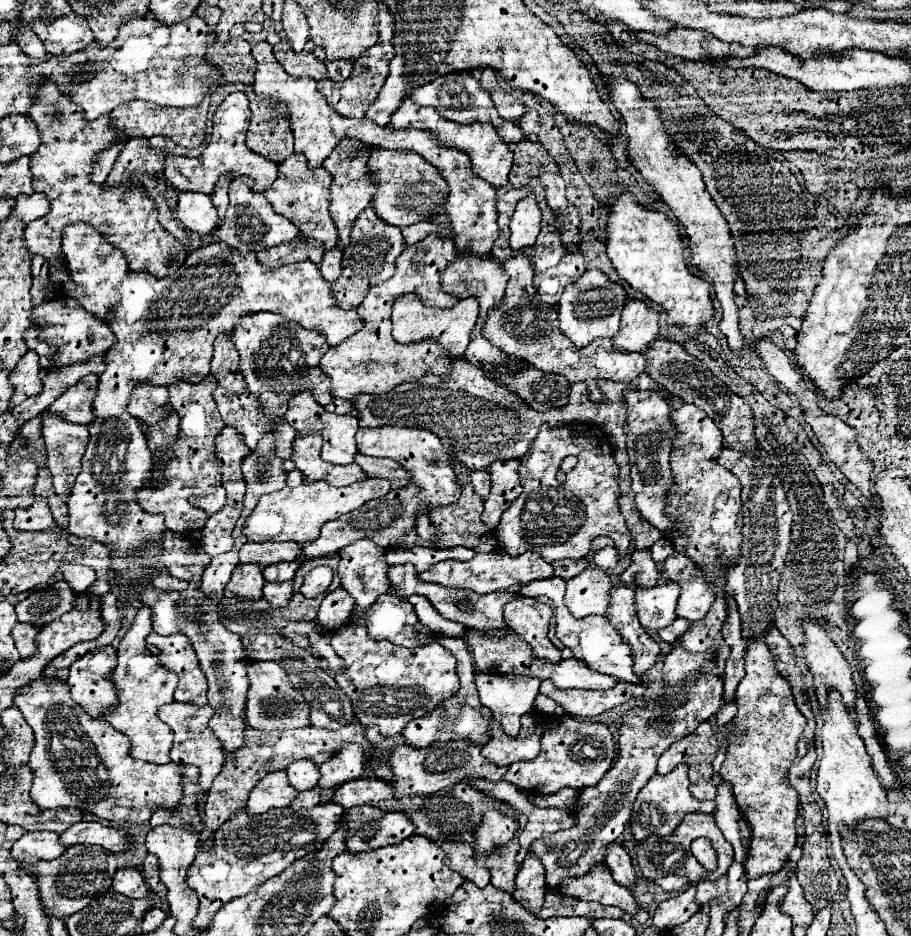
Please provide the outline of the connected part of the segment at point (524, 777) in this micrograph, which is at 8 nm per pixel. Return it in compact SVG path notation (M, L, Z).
M560 716L552 720L550 726L544 730L540 754L534 760L510 764L504 778L512 784L518 784L530 794L554 794L566 786L570 788L596 786L600 778L610 770L612 760L614 760L614 740L606 724Z

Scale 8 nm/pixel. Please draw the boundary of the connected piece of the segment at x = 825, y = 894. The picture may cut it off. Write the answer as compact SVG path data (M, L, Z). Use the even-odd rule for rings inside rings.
M808 798L808 806L802 806L806 834L804 834L804 842L802 842L802 858L798 860L798 874L796 876L798 876L798 882L804 888L806 900L812 904L814 912L818 912L824 904L830 902L830 898L838 890L838 878L836 878L836 872L834 872L834 868L830 864L830 858L828 858L828 840L826 840L824 826L820 824L822 822L820 808L818 808L818 804L812 804L810 800L814 800L814 798Z

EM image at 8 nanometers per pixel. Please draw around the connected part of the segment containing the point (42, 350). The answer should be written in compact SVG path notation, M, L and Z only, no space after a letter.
M32 326L28 328L28 336L24 336L24 340L26 340L28 348L32 348L32 350L38 352L38 356L40 356L40 368L48 368L48 364L52 364L52 360L50 360L52 358L52 346L36 340L36 328L32 328Z

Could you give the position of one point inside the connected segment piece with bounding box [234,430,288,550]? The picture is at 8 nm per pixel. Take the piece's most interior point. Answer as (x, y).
(263, 472)

